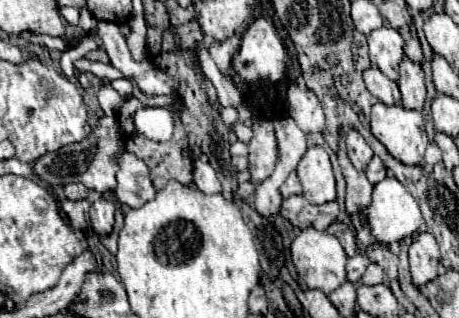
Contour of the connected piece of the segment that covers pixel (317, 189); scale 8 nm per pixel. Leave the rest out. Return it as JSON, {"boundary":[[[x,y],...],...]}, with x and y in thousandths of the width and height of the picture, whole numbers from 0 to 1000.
{"boundary":[[[704,462],[669,469],[647,519],[647,557],[660,588],[660,619],[673,638],[704,645],[732,629],[732,569],[719,494]]]}

